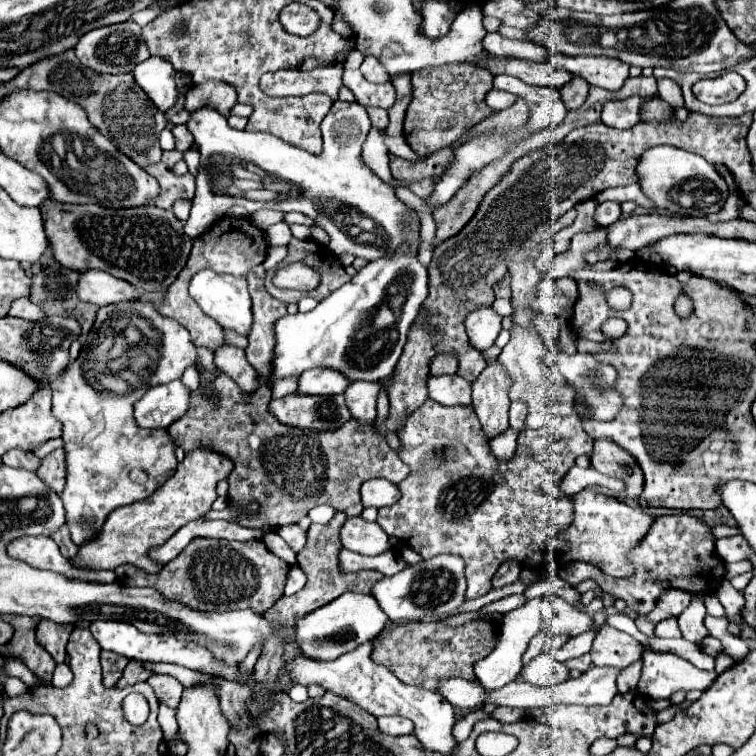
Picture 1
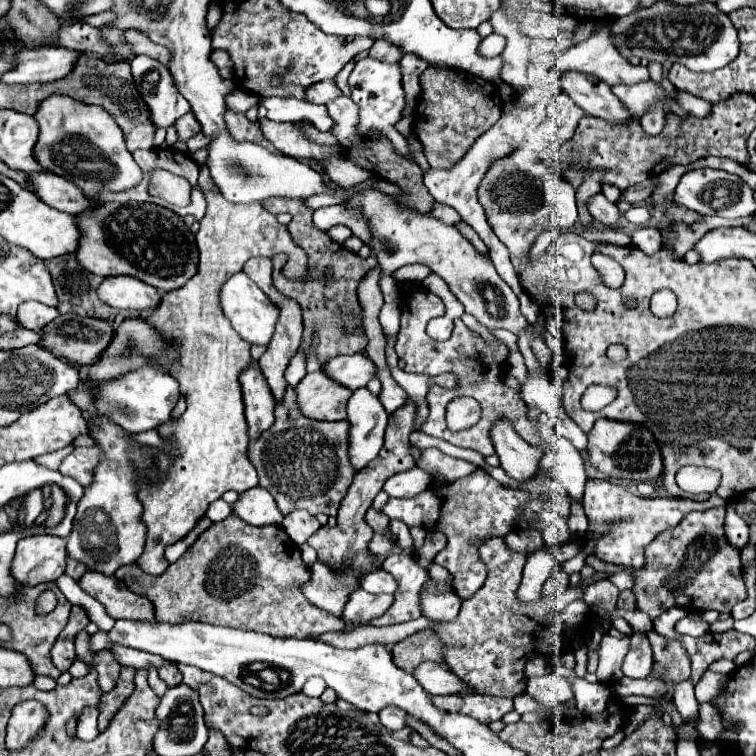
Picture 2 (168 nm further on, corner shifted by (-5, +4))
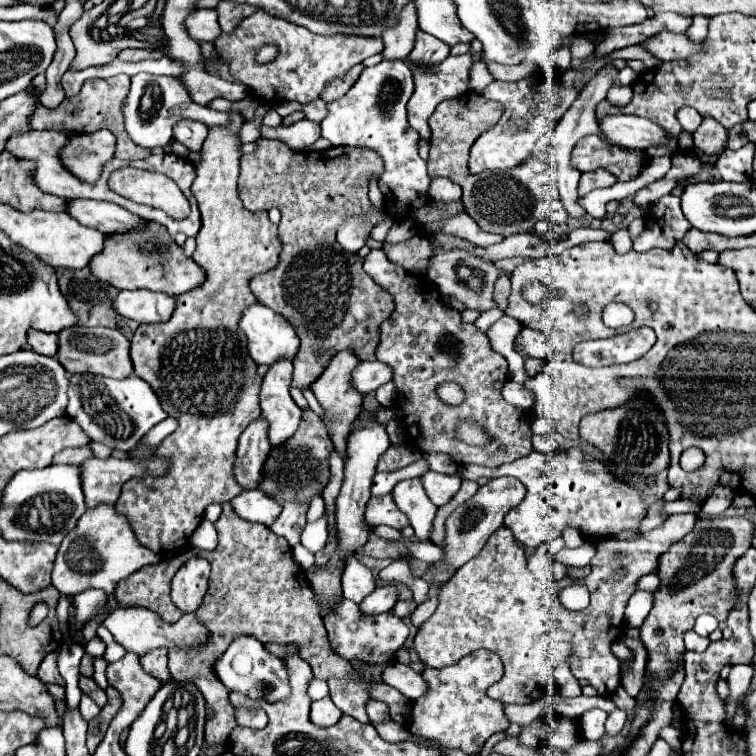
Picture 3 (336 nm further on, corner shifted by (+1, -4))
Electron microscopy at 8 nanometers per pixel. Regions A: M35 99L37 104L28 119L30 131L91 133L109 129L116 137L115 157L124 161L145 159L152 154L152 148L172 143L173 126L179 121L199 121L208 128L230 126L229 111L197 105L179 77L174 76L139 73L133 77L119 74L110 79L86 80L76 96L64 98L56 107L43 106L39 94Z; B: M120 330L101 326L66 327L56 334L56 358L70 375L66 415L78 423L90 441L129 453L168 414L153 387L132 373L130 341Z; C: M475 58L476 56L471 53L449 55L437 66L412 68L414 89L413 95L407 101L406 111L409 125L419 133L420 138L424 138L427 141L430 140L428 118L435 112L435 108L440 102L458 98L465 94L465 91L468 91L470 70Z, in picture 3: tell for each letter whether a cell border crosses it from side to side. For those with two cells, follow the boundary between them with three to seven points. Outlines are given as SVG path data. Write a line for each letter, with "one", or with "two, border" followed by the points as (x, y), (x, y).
A: two, border (130, 77), (128, 93), (121, 107), (124, 129), (136, 143), (150, 149)
B: two, border (132, 373), (119, 378), (87, 372), (72, 373), (70, 375)
C: one

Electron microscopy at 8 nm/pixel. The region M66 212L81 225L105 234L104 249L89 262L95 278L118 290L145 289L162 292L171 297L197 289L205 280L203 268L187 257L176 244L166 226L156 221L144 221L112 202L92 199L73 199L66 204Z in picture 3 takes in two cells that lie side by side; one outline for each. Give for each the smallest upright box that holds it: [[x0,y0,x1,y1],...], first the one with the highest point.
[[66,199,144,235],[88,221,205,297]]

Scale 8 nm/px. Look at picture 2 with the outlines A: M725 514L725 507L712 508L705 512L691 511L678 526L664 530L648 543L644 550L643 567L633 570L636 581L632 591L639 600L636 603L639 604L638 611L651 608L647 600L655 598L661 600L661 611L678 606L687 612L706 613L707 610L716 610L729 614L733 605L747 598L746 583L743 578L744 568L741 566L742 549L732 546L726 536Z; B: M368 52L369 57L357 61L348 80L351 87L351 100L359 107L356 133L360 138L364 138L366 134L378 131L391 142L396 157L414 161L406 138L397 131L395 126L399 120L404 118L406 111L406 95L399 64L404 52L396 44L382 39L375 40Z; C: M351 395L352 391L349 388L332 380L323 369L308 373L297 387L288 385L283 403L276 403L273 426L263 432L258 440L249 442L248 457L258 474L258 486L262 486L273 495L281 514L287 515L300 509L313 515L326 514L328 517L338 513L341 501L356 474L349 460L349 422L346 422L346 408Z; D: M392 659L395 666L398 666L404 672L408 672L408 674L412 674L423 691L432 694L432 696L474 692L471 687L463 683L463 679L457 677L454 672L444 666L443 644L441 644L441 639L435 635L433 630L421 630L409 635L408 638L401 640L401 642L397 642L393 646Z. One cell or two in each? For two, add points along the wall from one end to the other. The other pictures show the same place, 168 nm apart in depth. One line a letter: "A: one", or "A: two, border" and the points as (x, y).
A: one
B: two, border (369, 57), (384, 61), (398, 63)
C: two, border (295, 387), (299, 409), (308, 417), (326, 421), (345, 420)
D: two, border (443, 665), (432, 660), (421, 661), (412, 673)

